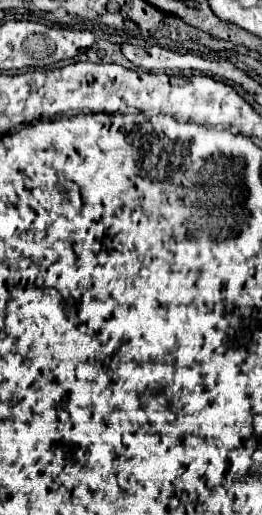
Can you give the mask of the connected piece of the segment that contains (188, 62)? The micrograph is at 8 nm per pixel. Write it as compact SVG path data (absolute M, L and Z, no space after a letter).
M121 44L123 56L133 62L137 68L145 68L151 72L159 70L197 70L197 56L187 53L185 56L173 50L165 50L159 46L133 46L133 44Z

